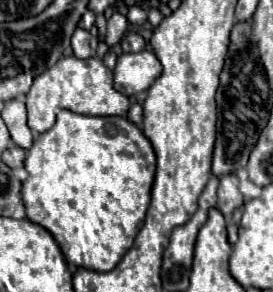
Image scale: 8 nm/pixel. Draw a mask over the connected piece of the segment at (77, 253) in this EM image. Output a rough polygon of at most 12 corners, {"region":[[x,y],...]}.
{"region":[[60,110],[26,152],[26,218],[112,270],[156,156],[122,116]]}

